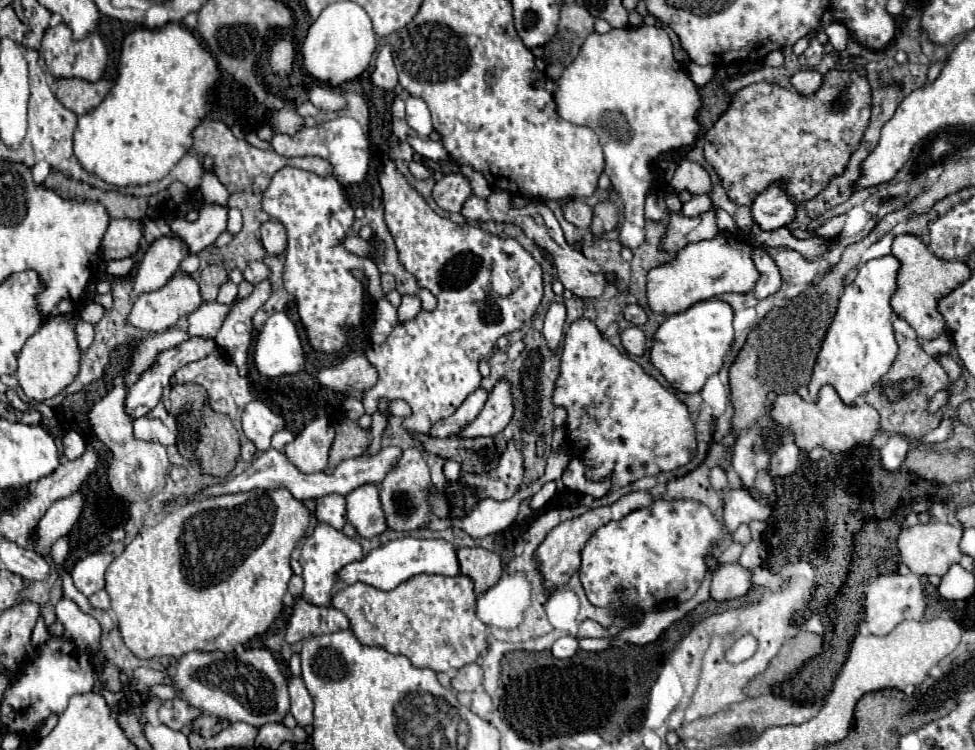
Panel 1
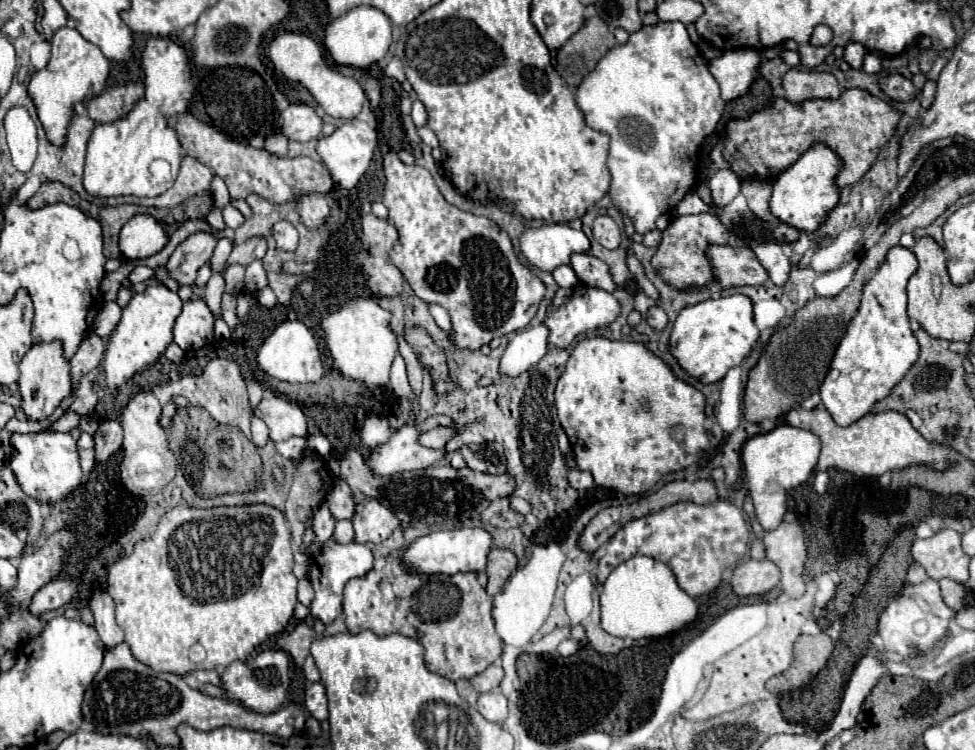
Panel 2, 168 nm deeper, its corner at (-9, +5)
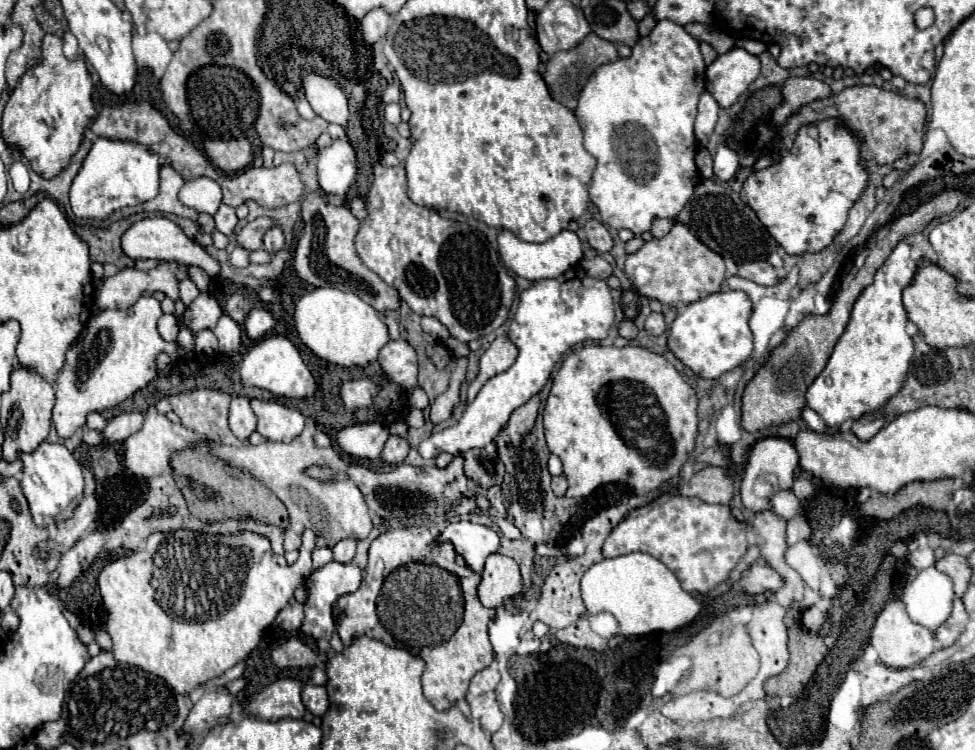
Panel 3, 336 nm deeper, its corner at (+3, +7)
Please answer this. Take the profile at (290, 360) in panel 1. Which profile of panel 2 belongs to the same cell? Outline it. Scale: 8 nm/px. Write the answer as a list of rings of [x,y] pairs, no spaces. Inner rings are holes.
[[[298,320],[282,322],[264,340],[264,344],[260,346],[260,352],[258,352],[258,366],[268,376],[278,378],[282,382],[290,382],[290,384],[312,384],[324,376],[318,344],[316,344],[312,332]]]

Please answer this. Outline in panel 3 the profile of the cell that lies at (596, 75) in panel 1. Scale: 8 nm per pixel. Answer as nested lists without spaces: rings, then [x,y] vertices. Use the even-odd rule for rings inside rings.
[[[660,20],[648,36],[640,38],[632,46],[632,54],[628,58],[620,58],[612,64],[604,64],[604,68],[596,68],[592,80],[588,80],[584,92],[580,92],[574,114],[584,130],[586,150],[598,160],[592,176],[590,200],[598,208],[606,226],[616,230],[626,228],[640,236],[642,232],[650,230],[654,218],[676,216],[692,196],[692,190],[700,180],[694,164],[694,118],[698,110],[698,98],[706,90],[704,70],[706,64],[702,60],[698,42],[680,24],[672,20]]]

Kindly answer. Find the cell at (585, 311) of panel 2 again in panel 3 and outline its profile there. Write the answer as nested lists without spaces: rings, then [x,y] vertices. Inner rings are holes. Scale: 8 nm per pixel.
[[[570,268],[554,280],[540,280],[520,296],[518,310],[512,318],[508,336],[518,346],[520,354],[516,362],[502,374],[490,378],[474,402],[468,406],[456,426],[434,432],[416,448],[422,458],[436,458],[442,452],[462,454],[470,448],[482,448],[490,444],[498,432],[508,424],[512,412],[526,404],[548,382],[554,364],[568,348],[584,340],[602,340],[608,336],[614,324],[614,304],[610,288],[604,280],[586,276],[580,268]]]

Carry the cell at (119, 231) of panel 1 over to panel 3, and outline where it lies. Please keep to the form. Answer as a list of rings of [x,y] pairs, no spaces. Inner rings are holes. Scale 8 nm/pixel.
[[[144,218],[134,222],[122,236],[122,248],[124,254],[132,260],[136,258],[152,258],[152,260],[176,260],[180,264],[194,264],[200,266],[210,278],[216,278],[220,274],[220,264],[210,254],[204,252],[200,244],[196,244],[192,238],[184,236],[184,232],[168,218]]]

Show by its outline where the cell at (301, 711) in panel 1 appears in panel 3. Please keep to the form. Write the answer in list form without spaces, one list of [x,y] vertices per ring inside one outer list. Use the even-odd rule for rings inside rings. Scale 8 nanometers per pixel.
[[[306,684],[304,692],[302,692],[302,700],[304,700],[304,706],[314,716],[324,716],[326,710],[328,710],[328,696],[326,696],[326,688],[324,686]]]

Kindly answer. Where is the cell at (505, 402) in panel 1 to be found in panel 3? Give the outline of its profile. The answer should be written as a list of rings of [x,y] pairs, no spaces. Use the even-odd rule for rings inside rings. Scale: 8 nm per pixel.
[[[390,436],[384,450],[382,450],[382,460],[390,466],[396,466],[396,464],[402,464],[402,460],[406,458],[410,450],[410,442],[408,438],[402,438],[402,436]]]

